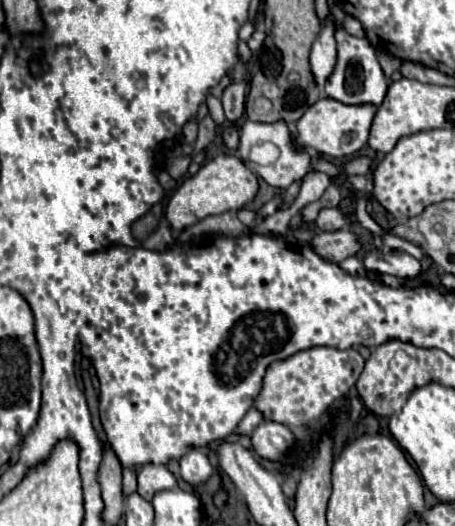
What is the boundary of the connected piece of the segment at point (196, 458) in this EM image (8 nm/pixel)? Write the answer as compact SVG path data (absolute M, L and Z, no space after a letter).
M191 448L187 454L181 456L179 462L181 462L181 478L189 484L205 482L213 474L207 454L199 448Z

